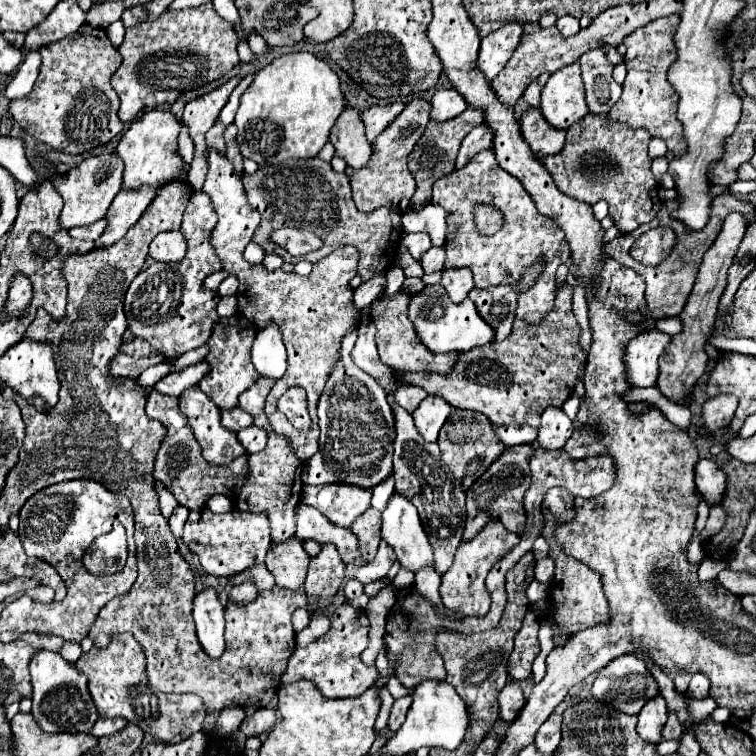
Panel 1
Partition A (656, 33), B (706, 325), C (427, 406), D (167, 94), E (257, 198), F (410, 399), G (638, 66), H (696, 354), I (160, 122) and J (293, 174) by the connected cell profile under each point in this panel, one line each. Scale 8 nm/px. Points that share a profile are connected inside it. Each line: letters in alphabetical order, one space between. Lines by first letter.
A G
B H
C
D
E J
F
I

